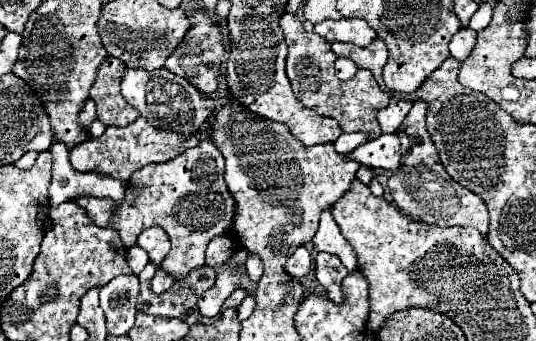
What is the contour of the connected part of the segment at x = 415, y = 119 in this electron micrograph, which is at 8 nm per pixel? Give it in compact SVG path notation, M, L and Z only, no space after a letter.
M414 101L410 113L396 131L402 143L402 167L388 179L388 189L392 193L394 205L410 219L424 221L430 225L462 225L476 227L482 235L488 233L488 209L480 195L458 185L440 163L438 151L426 131L426 103Z

